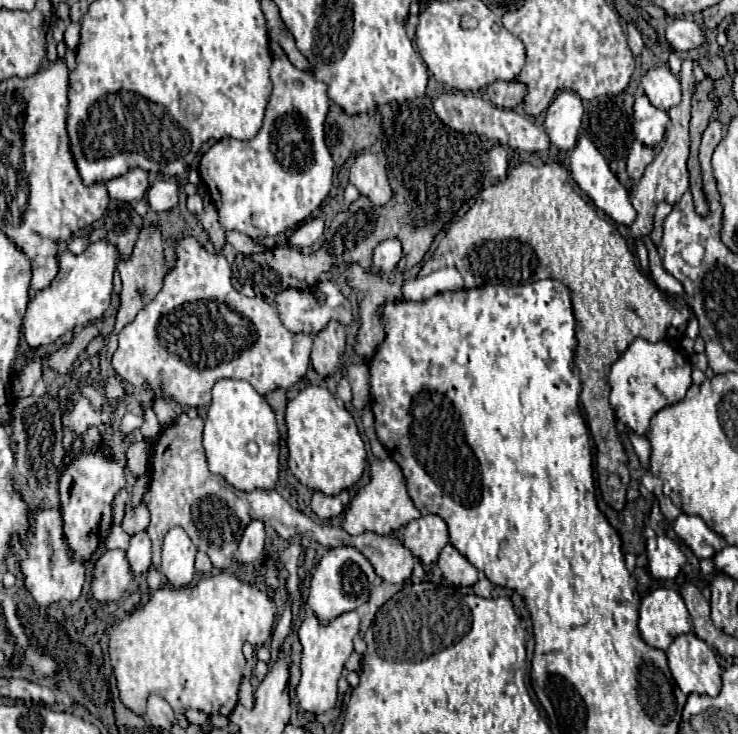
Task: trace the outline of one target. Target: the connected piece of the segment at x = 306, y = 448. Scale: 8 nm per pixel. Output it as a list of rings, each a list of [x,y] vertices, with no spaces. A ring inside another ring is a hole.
[[[308,386],[286,408],[288,424],[288,466],[292,474],[310,490],[336,496],[358,484],[366,470],[366,446],[358,434],[352,414],[326,388]]]

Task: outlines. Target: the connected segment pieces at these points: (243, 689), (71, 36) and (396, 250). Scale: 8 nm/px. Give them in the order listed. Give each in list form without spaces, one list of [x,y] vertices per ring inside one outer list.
[[[244,678],[242,684],[240,684],[240,698],[238,698],[238,702],[244,704],[246,708],[254,706],[254,690],[252,690],[250,678]]]
[[[68,24],[66,32],[64,32],[64,44],[66,44],[66,48],[74,50],[78,46],[78,40],[80,40],[80,24]]]
[[[386,240],[374,250],[374,266],[380,272],[392,274],[396,270],[396,264],[398,264],[400,256],[402,256],[400,242],[398,240]]]

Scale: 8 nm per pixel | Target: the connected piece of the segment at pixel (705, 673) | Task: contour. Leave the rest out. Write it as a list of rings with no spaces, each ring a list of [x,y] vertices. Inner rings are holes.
[[[696,634],[678,636],[666,650],[670,672],[684,694],[708,694],[720,692],[722,668],[714,650]]]

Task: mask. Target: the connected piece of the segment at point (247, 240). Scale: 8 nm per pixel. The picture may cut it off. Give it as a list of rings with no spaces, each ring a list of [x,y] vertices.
[[[236,230],[226,232],[226,242],[230,242],[230,244],[232,244],[238,252],[242,252],[242,254],[256,254],[256,252],[266,252],[266,250],[268,250],[266,246],[258,244],[254,238],[250,238],[250,236],[246,236],[246,234],[240,234],[240,232],[236,232]]]

